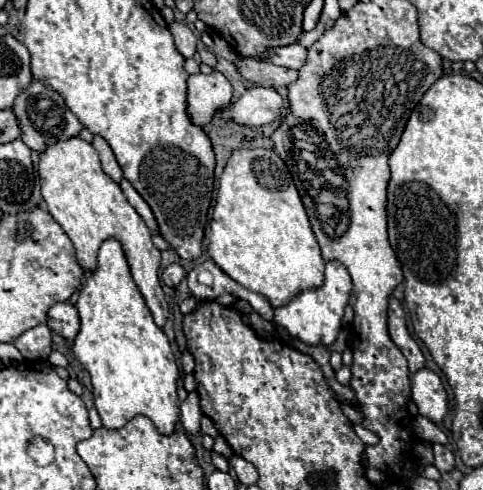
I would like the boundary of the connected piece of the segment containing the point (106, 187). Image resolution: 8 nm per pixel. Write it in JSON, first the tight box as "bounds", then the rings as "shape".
{"bounds":[37,136,169,328],"shape":[[[73,136],[71,140],[59,140],[55,144],[47,144],[47,148],[39,154],[37,170],[39,170],[41,194],[47,204],[47,210],[71,238],[77,250],[77,260],[85,268],[85,272],[91,272],[95,268],[97,250],[107,240],[107,236],[121,240],[125,256],[129,260],[133,280],[139,286],[155,318],[155,324],[163,328],[169,308],[159,284],[161,252],[151,242],[149,228],[135,212],[135,208],[127,202],[121,186],[113,180],[107,180],[107,176],[103,176],[103,168],[99,168],[99,154],[95,152],[93,144],[85,142],[79,136]]]}

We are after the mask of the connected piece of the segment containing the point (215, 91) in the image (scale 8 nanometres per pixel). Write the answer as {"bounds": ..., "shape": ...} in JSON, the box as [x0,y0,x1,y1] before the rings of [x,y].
{"bounds":[187,70,231,126],"shape":[[[217,70],[211,74],[195,74],[187,80],[187,112],[191,120],[205,126],[217,112],[217,108],[231,102],[231,82]]]}

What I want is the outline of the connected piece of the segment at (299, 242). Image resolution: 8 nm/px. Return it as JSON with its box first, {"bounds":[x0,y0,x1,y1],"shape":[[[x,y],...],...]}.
{"bounds":[207,150,325,308],"shape":[[[233,150],[219,182],[207,252],[227,276],[263,294],[275,308],[287,304],[297,292],[323,284],[325,260],[293,178],[273,150]]]}

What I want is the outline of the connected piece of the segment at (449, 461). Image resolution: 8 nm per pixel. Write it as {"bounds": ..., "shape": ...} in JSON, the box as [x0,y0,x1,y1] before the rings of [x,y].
{"bounds":[433,444,455,472],"shape":[[[433,444],[433,452],[435,452],[433,464],[439,472],[451,472],[455,468],[455,458],[443,444]]]}

